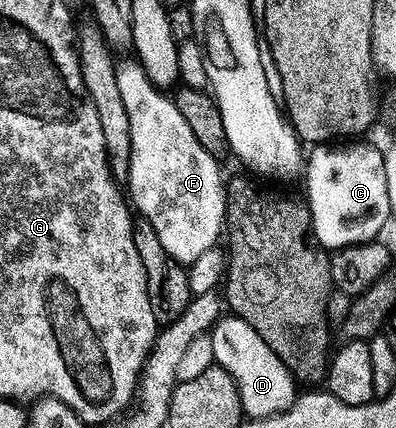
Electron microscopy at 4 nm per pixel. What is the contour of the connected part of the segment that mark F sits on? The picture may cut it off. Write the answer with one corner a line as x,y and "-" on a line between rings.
137,60
117,66
116,84
131,121
129,200
137,212
142,212
141,220
152,223
164,251
189,267
200,255
215,248
218,236
224,233
226,181
218,166
219,158
200,147
200,139
192,135
184,115
163,90
150,82

